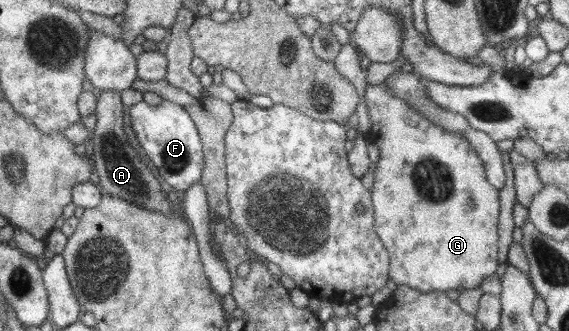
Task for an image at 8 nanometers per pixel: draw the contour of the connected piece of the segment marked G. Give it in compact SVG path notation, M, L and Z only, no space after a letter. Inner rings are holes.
M367 83L365 102L372 125L365 137L378 147L380 155L371 190L374 226L390 257L390 279L397 285L409 286L422 292L447 292L449 289L457 290L457 287L479 288L481 282L495 274L499 266L498 189L489 183L481 158L460 133L433 125L409 108L403 100L393 96L384 83ZM419 167L425 167L429 175L419 175Z

